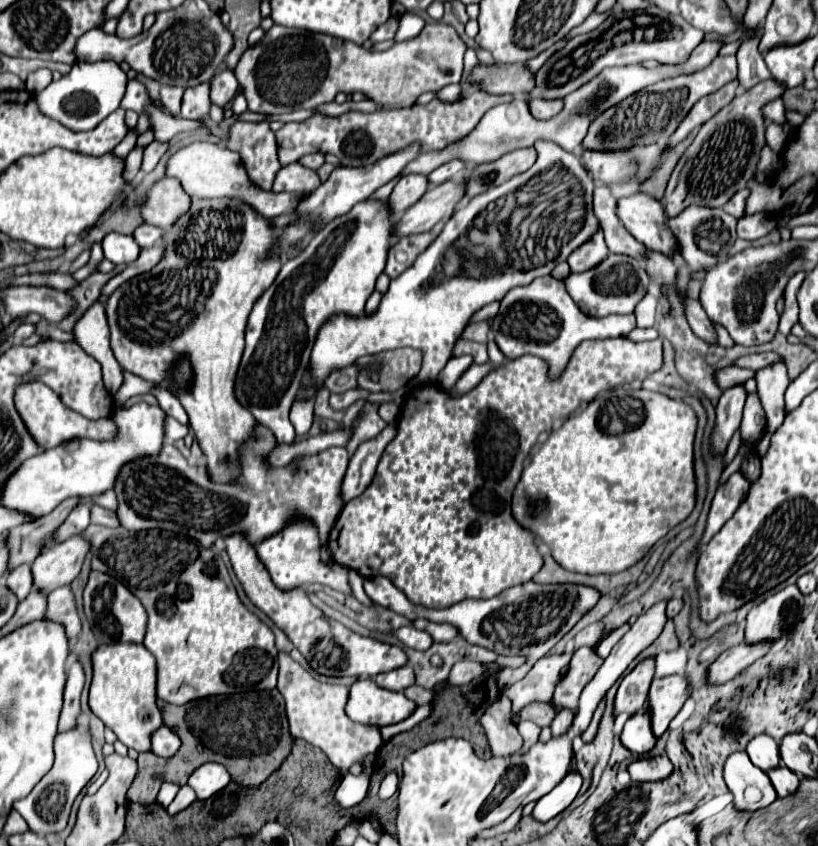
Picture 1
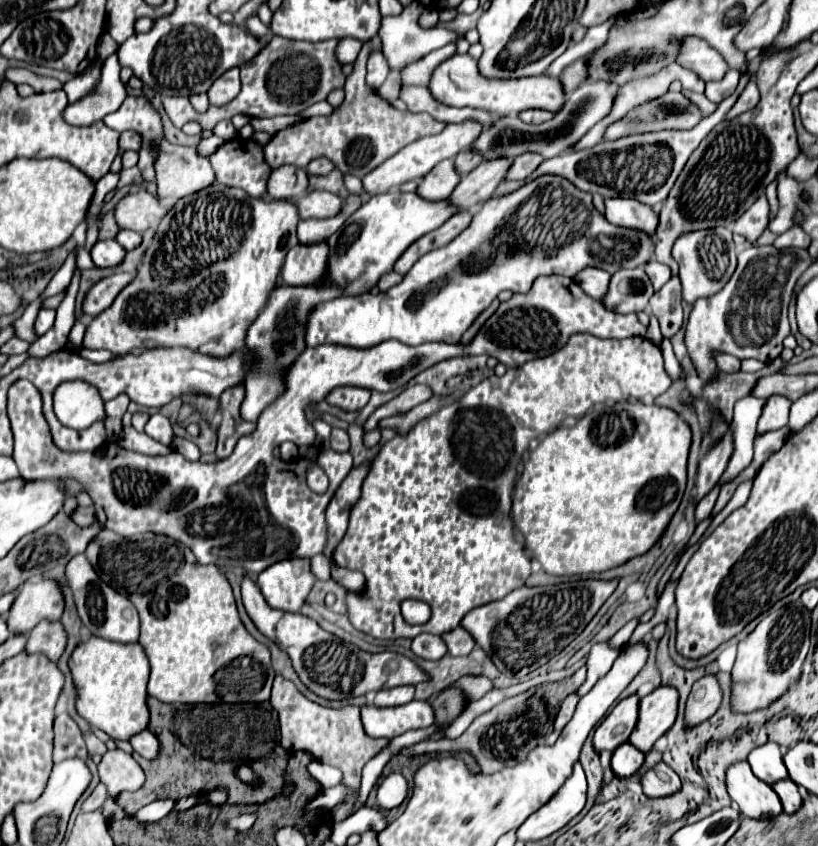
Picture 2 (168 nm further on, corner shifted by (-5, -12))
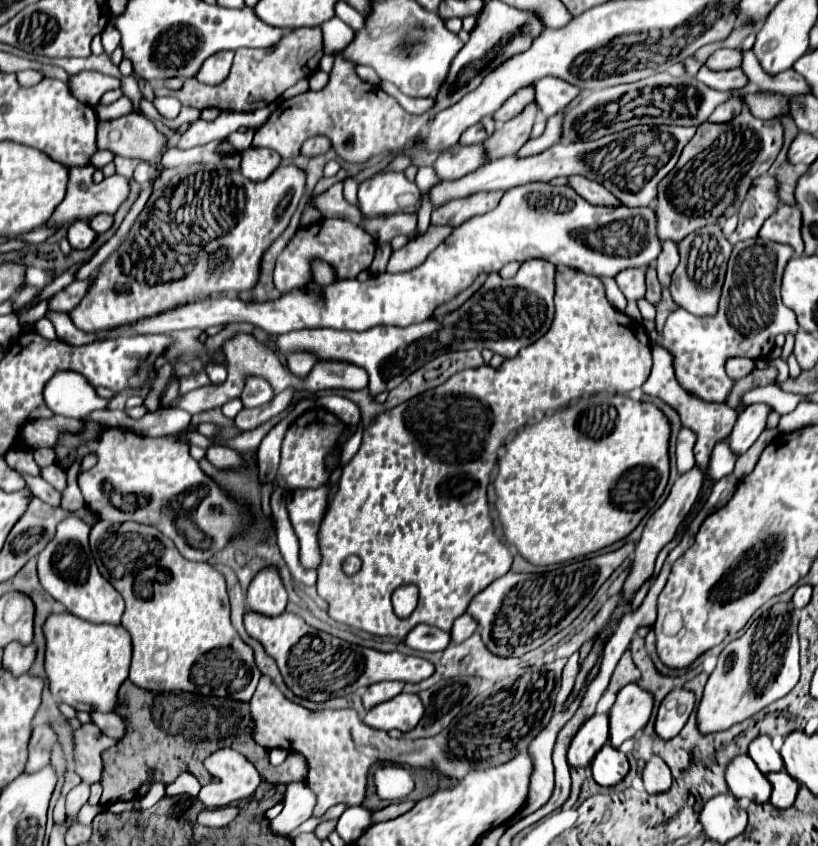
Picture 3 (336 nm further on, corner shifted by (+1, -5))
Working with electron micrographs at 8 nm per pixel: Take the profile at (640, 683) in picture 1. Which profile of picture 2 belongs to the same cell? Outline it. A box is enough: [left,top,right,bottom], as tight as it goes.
[593,695,639,753]

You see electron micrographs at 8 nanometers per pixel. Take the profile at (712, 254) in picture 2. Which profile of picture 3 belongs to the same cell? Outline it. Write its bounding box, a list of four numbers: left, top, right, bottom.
[671,224,731,316]

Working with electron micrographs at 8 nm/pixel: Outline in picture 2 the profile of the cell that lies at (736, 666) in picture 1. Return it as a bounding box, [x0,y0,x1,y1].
[685,675,721,727]

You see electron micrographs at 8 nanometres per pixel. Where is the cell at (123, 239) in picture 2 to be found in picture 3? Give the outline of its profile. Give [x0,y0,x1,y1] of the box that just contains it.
[89,214,113,234]

